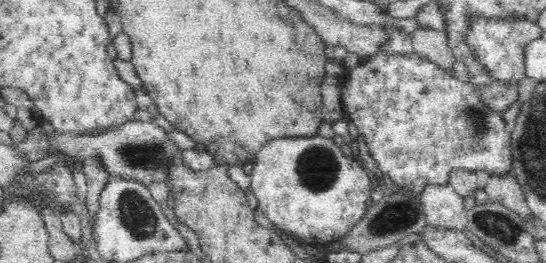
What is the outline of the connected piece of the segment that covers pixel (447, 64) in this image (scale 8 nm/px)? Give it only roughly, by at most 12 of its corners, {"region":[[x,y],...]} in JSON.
{"region":[[411,34],[414,54],[448,73],[456,59],[445,34]]}

